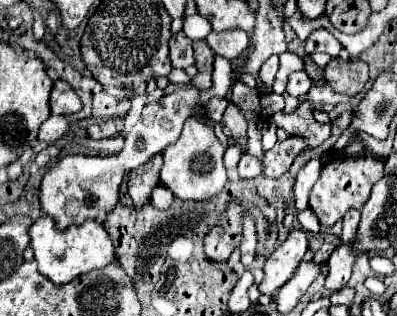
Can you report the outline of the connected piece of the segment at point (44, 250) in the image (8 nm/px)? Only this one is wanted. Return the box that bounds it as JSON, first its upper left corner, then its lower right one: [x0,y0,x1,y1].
[29,214,115,284]

